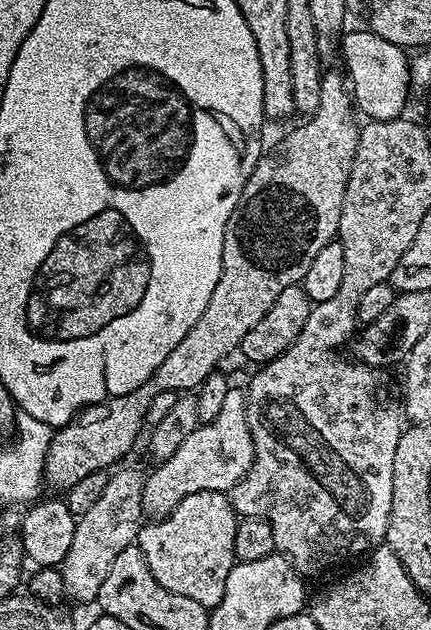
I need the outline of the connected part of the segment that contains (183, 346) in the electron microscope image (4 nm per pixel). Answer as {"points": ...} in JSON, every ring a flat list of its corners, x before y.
{"points":[[322,73,319,100,321,103,314,114,306,117,302,121,305,123,295,127,286,138,279,139,270,150,268,147,255,164,243,188,243,196,239,196,239,204,235,212,231,212,231,220,223,236,219,284,215,284,215,292,211,292,211,300,207,300,207,308,203,308,203,316,195,320,191,332,187,332,187,336,183,336,183,340,175,344,175,349,167,355,167,360,163,360,163,364,159,364,159,368,155,368,155,372,151,372,149,379,139,384,139,388,118,398,108,397,103,402,86,406,78,417,54,433,45,461,44,485,53,489,50,491,67,492,72,486,79,484,83,476,116,467,122,461,120,458,136,444,141,429,142,434,146,429,145,417,147,408,151,408,151,400,155,400,155,396,159,396,159,392,164,390,196,391,203,380,207,380,207,376,214,374,220,367,217,365,232,350,234,353,240,347,243,336,247,336,247,332,251,332,251,328,255,328,255,324,259,324,259,320,267,316,267,308,275,304,279,292,283,292,283,288,304,283,307,268,311,268,315,255,337,238,339,216,343,212,343,196,347,192,347,180,355,160,361,131,357,122,358,115,355,113,354,95,344,73]]}

